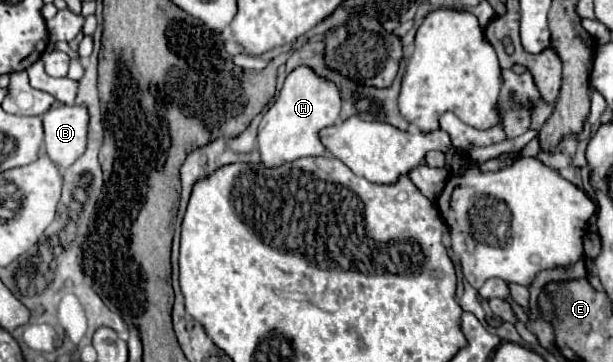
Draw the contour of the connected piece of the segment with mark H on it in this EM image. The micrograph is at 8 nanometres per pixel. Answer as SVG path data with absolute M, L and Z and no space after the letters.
M301 65L287 75L283 89L275 97L275 103L263 115L257 135L257 149L261 155L261 165L267 169L281 167L301 157L321 157L327 155L319 131L331 127L339 121L341 97L333 83L317 77L309 67Z

